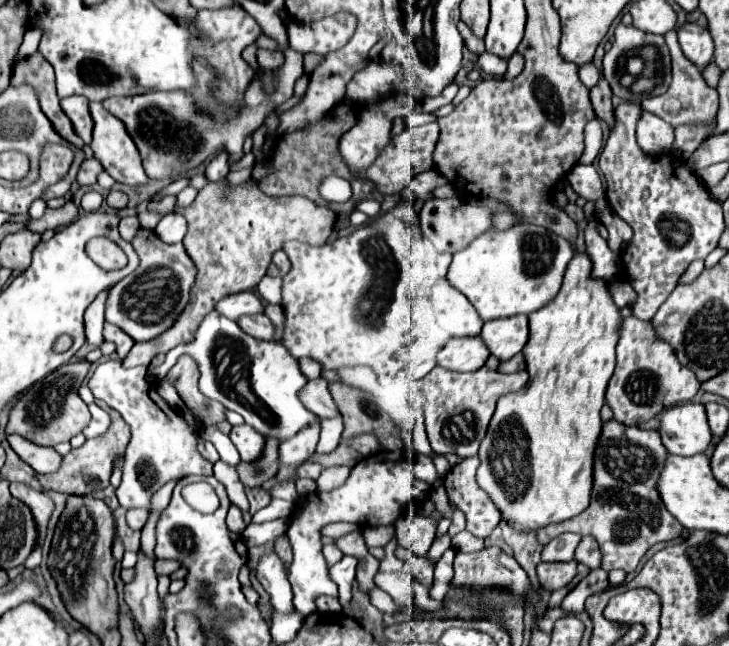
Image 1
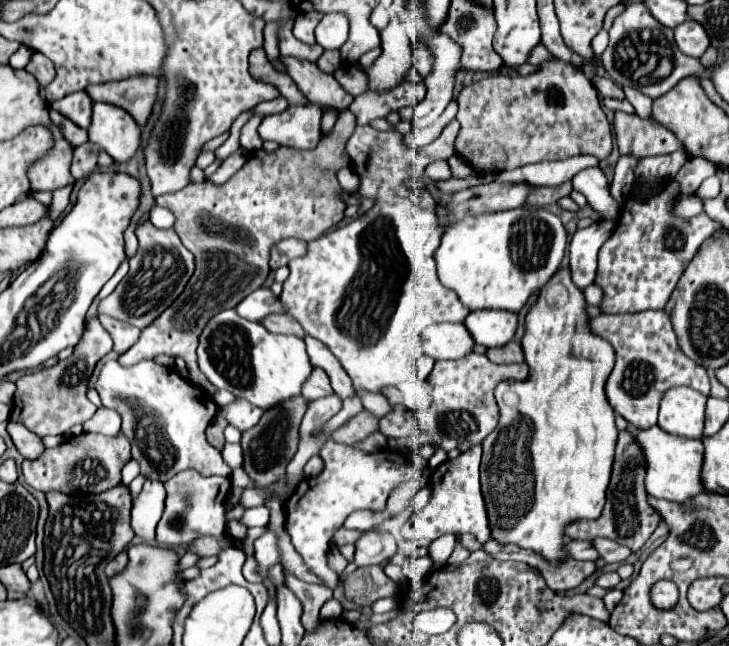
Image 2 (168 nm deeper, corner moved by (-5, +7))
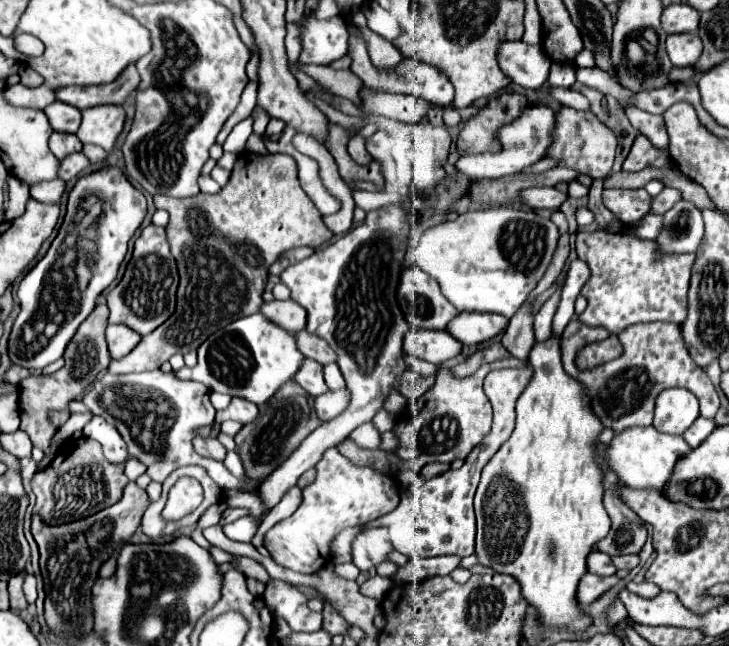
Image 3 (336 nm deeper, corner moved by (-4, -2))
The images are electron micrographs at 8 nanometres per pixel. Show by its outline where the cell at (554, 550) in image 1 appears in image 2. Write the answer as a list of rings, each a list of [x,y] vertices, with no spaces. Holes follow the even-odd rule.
[[[571,540],[567,546],[569,546],[569,554],[573,554],[575,560],[593,560],[593,562],[599,560],[599,552],[587,540]]]

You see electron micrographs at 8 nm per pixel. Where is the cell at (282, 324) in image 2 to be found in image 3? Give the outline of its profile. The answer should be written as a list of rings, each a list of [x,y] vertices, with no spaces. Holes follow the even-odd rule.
[[[306,329],[304,331],[298,331],[294,333],[296,337],[296,345],[298,345],[298,351],[308,357],[308,359],[314,359],[318,363],[332,363],[336,361],[336,355],[334,351],[328,347],[328,343],[324,343],[324,339],[320,339],[318,335],[312,335],[308,333]]]

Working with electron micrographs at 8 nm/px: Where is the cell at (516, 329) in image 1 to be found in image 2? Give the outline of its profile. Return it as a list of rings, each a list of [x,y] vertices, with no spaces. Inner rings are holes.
[[[473,310],[473,312],[469,312],[469,316],[465,318],[463,324],[477,344],[483,344],[485,348],[495,348],[495,346],[503,346],[505,342],[515,338],[517,314],[509,314],[507,310]]]

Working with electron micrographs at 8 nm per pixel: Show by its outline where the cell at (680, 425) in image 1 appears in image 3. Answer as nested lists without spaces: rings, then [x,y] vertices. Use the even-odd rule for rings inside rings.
[[[666,389],[656,399],[654,427],[660,433],[684,435],[700,415],[698,399],[688,389]]]

